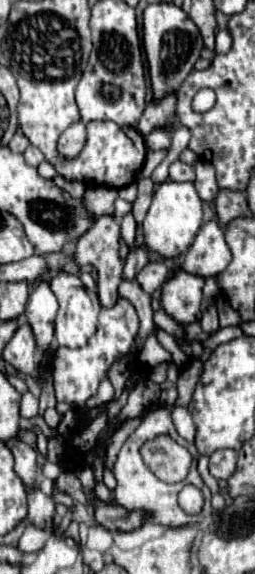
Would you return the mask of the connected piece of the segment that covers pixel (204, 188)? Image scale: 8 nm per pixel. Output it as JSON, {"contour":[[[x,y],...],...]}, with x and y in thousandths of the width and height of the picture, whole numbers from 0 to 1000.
{"contour":[[[773,280],[765,284],[773,312],[765,312],[765,329],[796,350],[835,350],[859,326],[851,326],[851,308],[843,308],[843,291],[812,280]]]}

